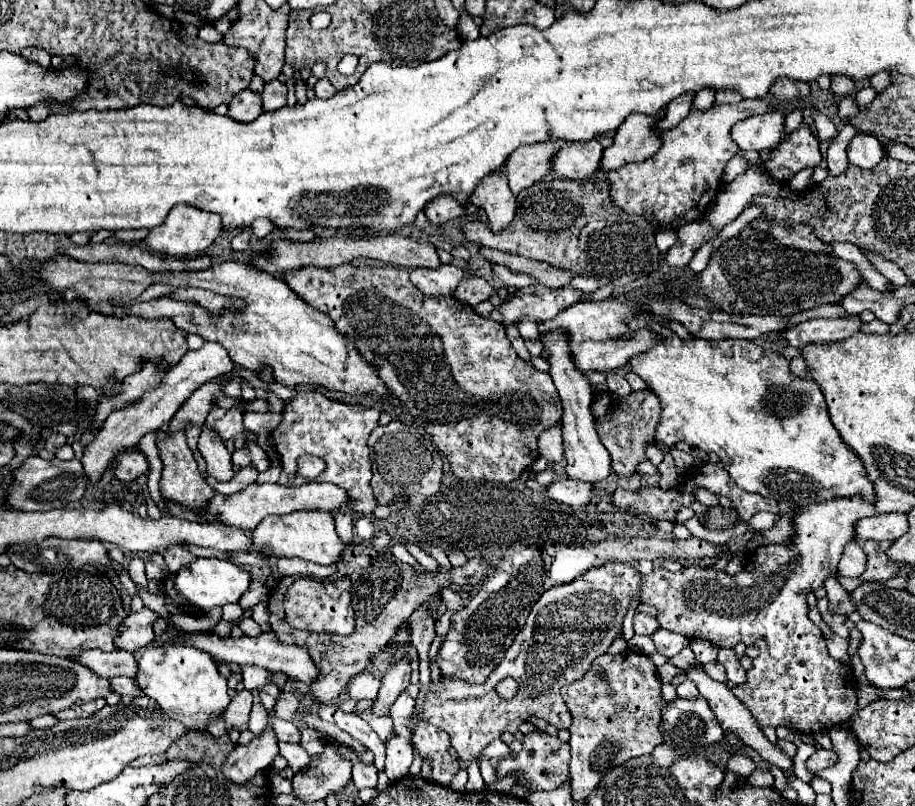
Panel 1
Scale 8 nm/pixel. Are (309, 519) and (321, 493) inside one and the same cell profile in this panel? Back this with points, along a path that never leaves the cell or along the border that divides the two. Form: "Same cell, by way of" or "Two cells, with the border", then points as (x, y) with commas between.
Two cells, with the border (251, 531), (254, 531), (254, 528), (263, 519), (266, 519), (266, 516), (281, 516), (291, 514), (292, 512), (317, 509), (333, 513)

